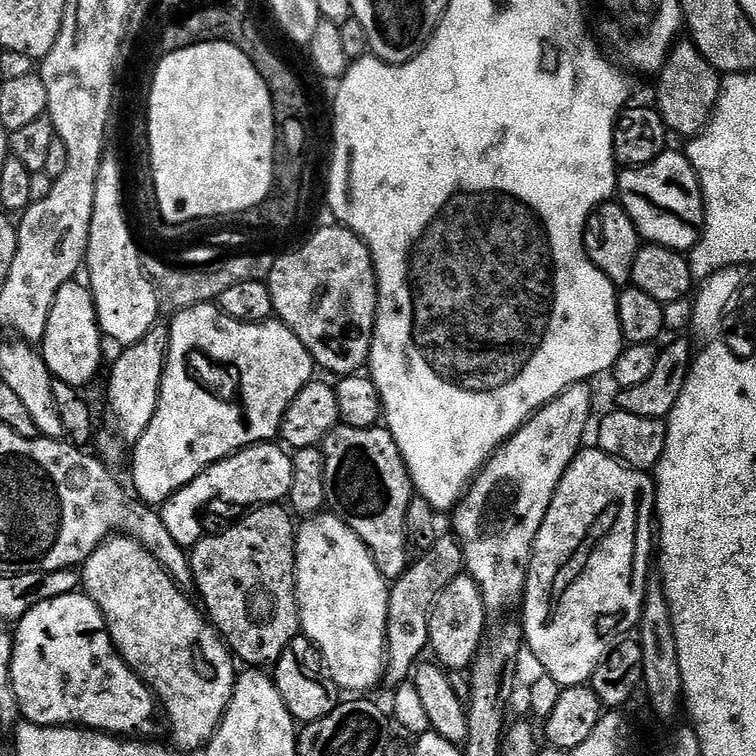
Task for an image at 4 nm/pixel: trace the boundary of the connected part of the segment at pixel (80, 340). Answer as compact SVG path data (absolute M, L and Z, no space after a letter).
M76 278L69 280L61 286L54 298L54 306L50 310L44 331L42 355L55 379L80 390L83 389L83 384L88 384L95 378L96 371L100 368L100 359L104 356L104 348L100 345L102 333L92 290L87 283L80 281L79 284L78 281Z

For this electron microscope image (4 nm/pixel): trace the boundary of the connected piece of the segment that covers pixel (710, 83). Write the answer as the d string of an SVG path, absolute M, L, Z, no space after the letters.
M691 39L682 40L673 43L664 60L664 67L658 73L660 85L656 88L655 103L669 133L677 132L678 135L684 136L683 138L691 138L708 123L708 117L716 107L716 97L720 95L722 76L708 65L706 58L702 58Z

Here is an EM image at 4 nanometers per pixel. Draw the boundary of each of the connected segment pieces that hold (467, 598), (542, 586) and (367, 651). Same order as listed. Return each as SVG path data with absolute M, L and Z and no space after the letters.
M455 576L441 592L437 592L436 599L432 601L432 611L428 613L428 643L430 652L437 656L433 657L445 669L464 670L476 659L485 639L484 616L484 595L471 576Z
M585 447L576 453L576 457L572 459L571 466L564 471L563 478L560 479L560 485L556 487L554 498L550 502L550 506L546 510L546 518L542 522L542 526L536 535L536 541L532 547L532 561L528 563L528 580L524 584L524 595L522 597L522 605L524 604L524 620L522 619L522 627L524 629L524 638L526 648L536 655L536 660L541 664L543 671L547 675L554 678L554 682L560 684L561 689L576 688L584 686L591 681L596 668L601 667L605 663L609 649L614 644L616 631L620 627L635 629L640 623L640 614L645 606L645 589L650 583L650 576L644 572L636 572L636 564L640 564L644 560L644 551L654 544L654 524L651 519L644 520L640 524L640 508L644 512L651 513L654 508L654 484L651 479L644 480L645 473L635 468L629 468L627 464L620 463L614 457L608 456L605 452L601 452L599 447Z
M324 515L309 517L296 529L296 605L300 607L300 627L303 635L315 644L337 689L345 688L348 694L364 694L367 688L381 681L386 663L390 584L378 566L374 566L374 558L362 538L336 515Z

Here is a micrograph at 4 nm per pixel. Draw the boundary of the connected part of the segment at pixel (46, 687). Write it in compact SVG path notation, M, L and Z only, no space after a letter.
M79 591L66 594L62 598L54 598L34 606L23 618L15 625L14 643L12 646L12 685L14 694L18 698L21 717L29 724L41 724L43 728L55 728L57 726L83 726L91 728L97 732L109 734L136 734L140 727L152 716L152 704L154 708L154 697L152 691L136 677L136 673L125 664L119 652L112 644L112 639L108 633L108 627L104 621L104 615L98 610L98 606L87 594Z

